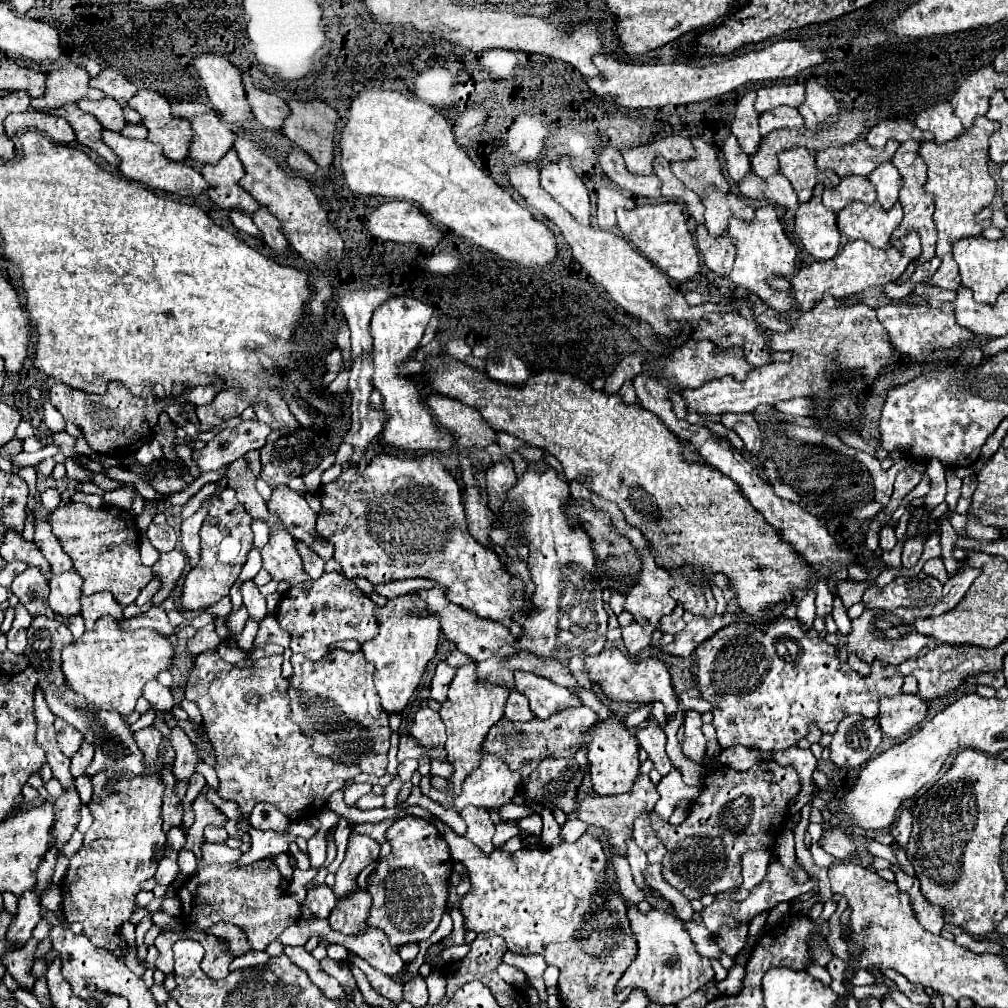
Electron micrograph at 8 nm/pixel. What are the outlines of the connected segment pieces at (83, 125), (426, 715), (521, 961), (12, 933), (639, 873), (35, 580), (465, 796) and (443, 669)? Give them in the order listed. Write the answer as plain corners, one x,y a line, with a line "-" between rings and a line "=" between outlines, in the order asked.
68,102
68,104
54,108
54,110
48,110
48,112
68,120
68,124
74,128
78,144
94,150
98,156
104,156
104,160
108,160
112,166
118,164
118,158
114,158
114,152
100,140
100,134
104,128
96,122
94,116
82,112
74,102
=
424,706
414,716
414,726
410,734
422,742
424,746
444,746
446,734
444,734
444,722
438,712
=
506,952
506,954
504,954
504,962
506,962
506,964
512,964
512,966
518,966
520,970
523,970
527,979
529,979
536,990
538,990
540,1000
547,999
547,987
542,979
547,964
542,956
538,954
522,955
516,954
516,952
=
36,888
22,892
18,900
18,912
6,932
6,940
14,944
26,944
32,938
34,926
40,922
40,894
=
632,836
626,840
626,848
628,848
626,860
628,860
628,864
632,866
634,882
636,882
636,884
646,884
646,882
644,882
644,870
646,870
646,866
648,866
646,854
634,844
634,838
632,838
=
28,568
26,572
18,574
12,584
12,592
26,606
30,616
44,614
48,618
54,618
54,612
46,602
46,590
48,590
48,578
38,568
=
482,758
480,766
462,782
460,796
452,796
452,810
460,812
468,804
500,808
514,798
516,784
518,774
514,774
506,762
498,762
498,758
=
440,662
436,666
436,672
434,672
434,678
432,678
432,684
430,684
430,696
436,700
436,702
446,702
446,692
448,692
448,686
450,686
450,680
454,678
454,668
450,668
446,662

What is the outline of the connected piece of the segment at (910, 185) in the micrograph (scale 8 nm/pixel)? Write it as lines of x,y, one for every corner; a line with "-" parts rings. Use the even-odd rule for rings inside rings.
906,140
900,144
900,148
896,150
894,158
892,158
892,164
898,168
900,176
902,176
902,188
900,188
900,204
904,208
904,218
902,218
902,224
894,230
892,234
892,240
896,242
900,236
908,234
910,230
916,230
922,238
922,256
906,270
906,274
902,278
898,278
898,282
904,282
908,280
908,276
914,272
916,264
918,262
924,262
924,260
930,260
934,256
934,244
936,244
936,226
934,226
934,220
932,220
932,214
934,214
934,202
932,198
922,190
924,182
926,182
926,164
922,162
922,158
918,156
918,142
916,140

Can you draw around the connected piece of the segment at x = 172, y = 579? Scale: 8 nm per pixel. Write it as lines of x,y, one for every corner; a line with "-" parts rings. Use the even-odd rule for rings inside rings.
172,550
172,552
160,554
160,560
152,566
154,576
158,576
162,580
162,588
152,598
154,606
158,606
162,600
166,600
172,594
172,588
174,588
176,580
180,578
180,574
184,572
186,564
188,564
188,556
182,550

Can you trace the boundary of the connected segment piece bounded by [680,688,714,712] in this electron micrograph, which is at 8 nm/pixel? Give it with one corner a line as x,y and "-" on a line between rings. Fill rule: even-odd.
696,688
682,692
682,694
680,694
680,700
682,700
682,706
684,706
686,710
690,710
690,708
696,710
696,712
710,712
710,710
714,710
714,708
698,694

